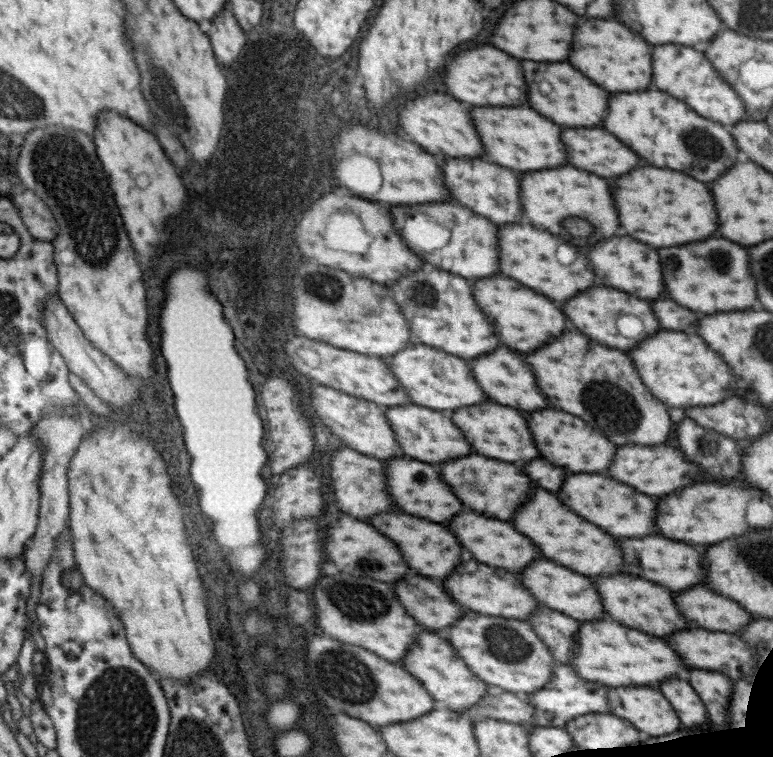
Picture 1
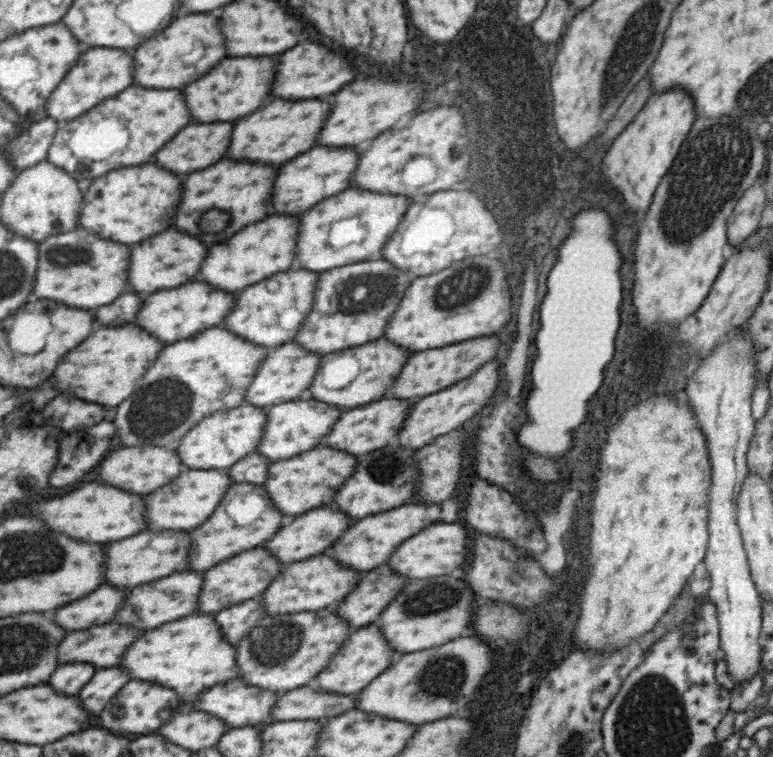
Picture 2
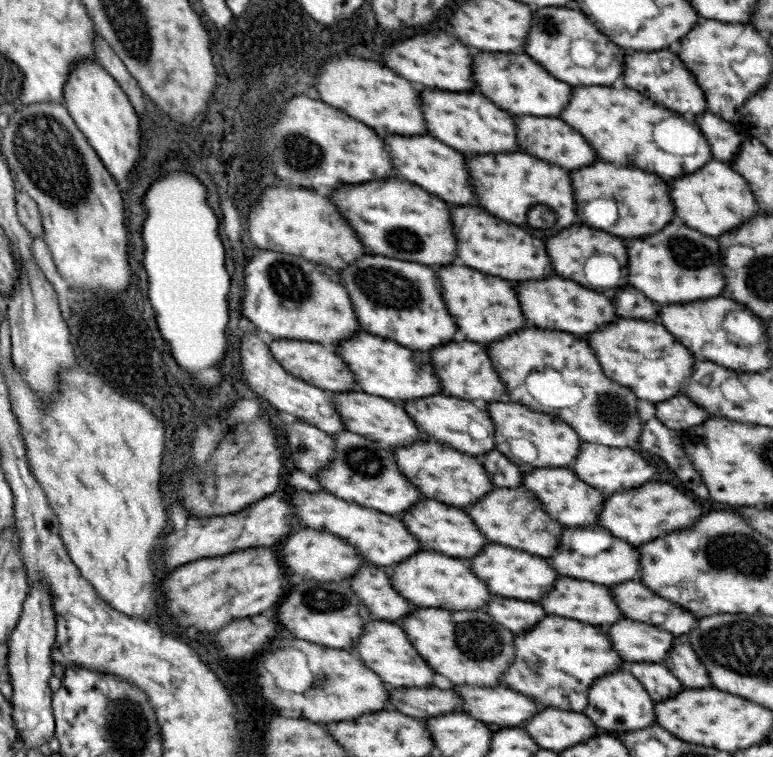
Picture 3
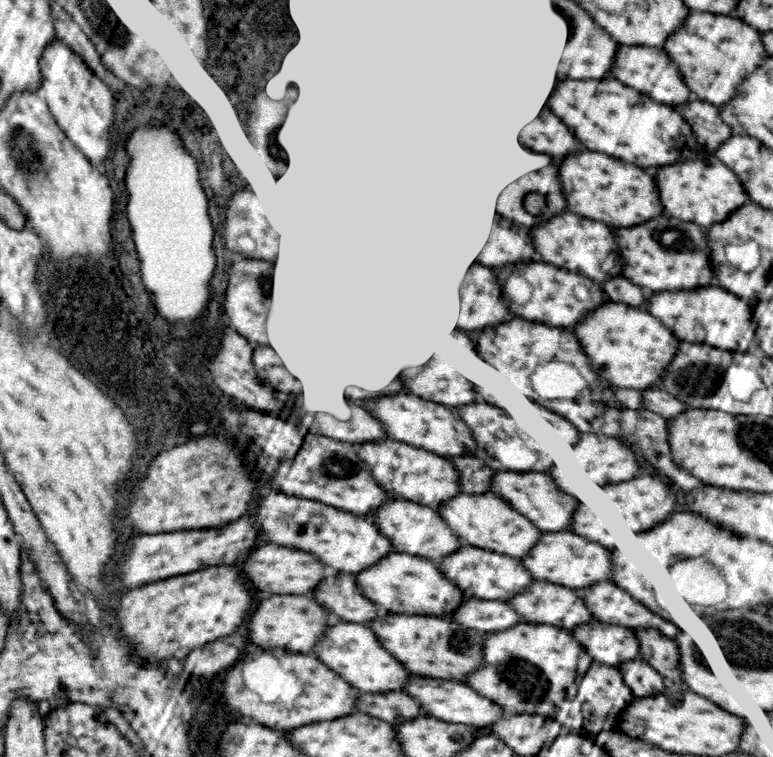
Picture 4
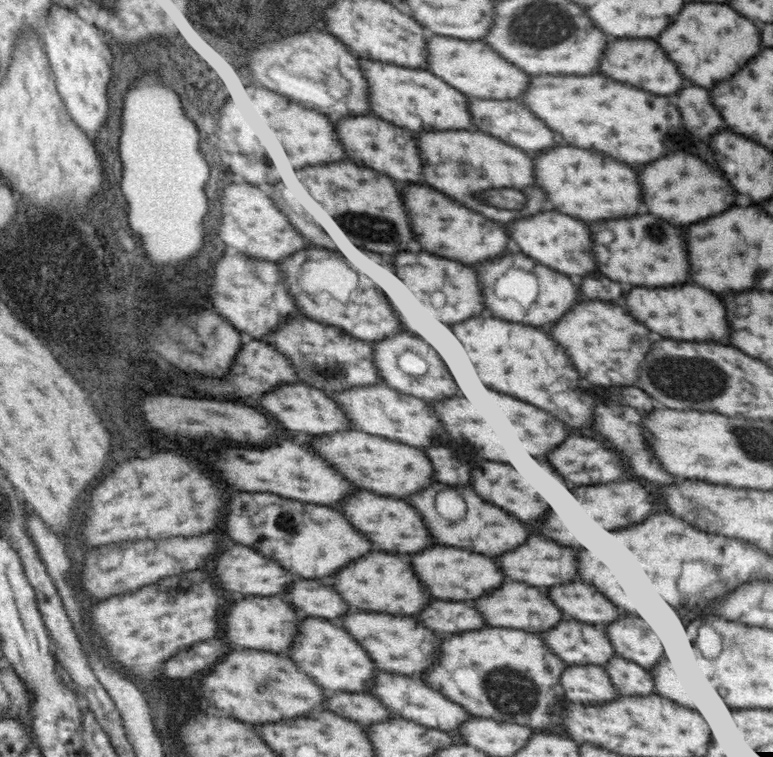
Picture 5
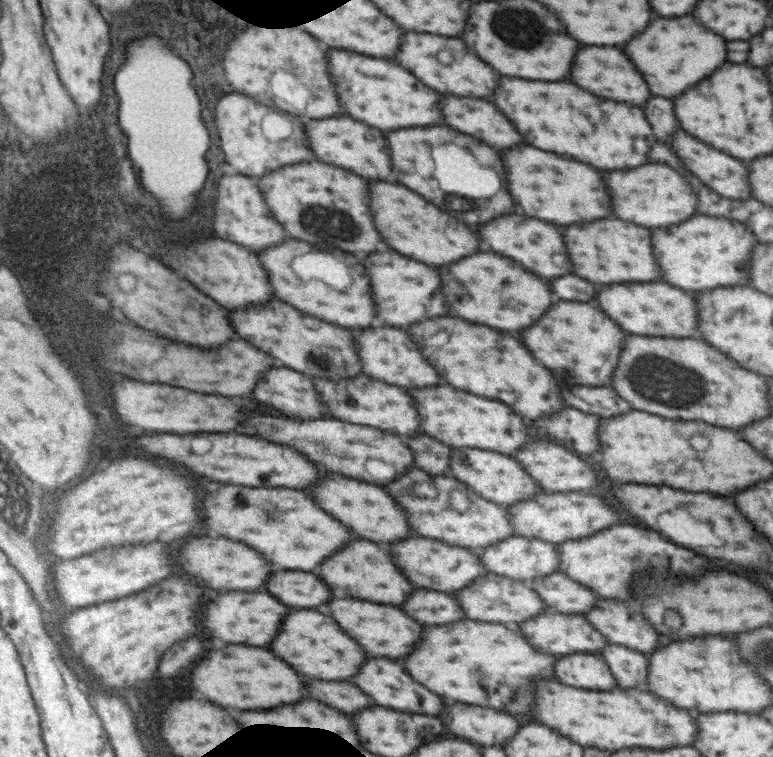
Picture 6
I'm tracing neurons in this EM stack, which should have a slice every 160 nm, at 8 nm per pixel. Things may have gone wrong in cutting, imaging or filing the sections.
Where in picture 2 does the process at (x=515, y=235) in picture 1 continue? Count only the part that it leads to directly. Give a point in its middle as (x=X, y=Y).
(x=244, y=259)

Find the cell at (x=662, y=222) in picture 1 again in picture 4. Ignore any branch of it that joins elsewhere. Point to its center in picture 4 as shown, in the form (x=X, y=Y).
(x=606, y=190)

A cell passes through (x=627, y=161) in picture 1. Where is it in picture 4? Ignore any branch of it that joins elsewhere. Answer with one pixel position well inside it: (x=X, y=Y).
(x=538, y=129)

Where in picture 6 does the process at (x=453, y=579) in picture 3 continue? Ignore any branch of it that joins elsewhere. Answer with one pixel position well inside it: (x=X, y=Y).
(x=362, y=570)

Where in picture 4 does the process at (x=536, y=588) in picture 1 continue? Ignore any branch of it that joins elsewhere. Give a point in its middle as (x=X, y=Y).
(x=488, y=575)

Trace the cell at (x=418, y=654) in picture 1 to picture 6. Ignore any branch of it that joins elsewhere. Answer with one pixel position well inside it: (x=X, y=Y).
(x=316, y=647)

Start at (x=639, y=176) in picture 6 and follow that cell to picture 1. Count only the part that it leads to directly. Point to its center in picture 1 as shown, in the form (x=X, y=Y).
(x=752, y=206)

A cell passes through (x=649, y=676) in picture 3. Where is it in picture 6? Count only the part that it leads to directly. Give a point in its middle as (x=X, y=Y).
(x=628, y=667)

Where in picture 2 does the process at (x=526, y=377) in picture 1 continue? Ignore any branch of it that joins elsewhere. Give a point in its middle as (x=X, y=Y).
(x=285, y=375)

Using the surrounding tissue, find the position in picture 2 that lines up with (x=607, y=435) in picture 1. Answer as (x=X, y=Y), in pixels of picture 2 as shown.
(x=165, y=435)

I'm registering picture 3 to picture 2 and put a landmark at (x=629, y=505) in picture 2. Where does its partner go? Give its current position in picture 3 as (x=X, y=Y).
(x=143, y=505)

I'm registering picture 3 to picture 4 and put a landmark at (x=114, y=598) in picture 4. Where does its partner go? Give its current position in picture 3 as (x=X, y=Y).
(x=124, y=589)

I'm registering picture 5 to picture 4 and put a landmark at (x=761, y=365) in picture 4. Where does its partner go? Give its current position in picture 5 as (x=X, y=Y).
(x=760, y=368)

